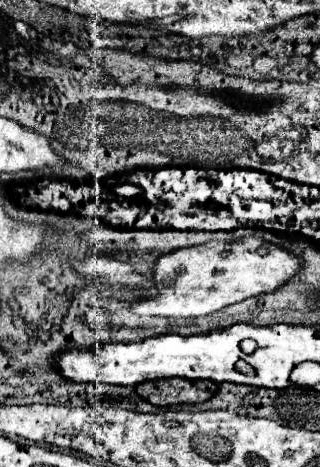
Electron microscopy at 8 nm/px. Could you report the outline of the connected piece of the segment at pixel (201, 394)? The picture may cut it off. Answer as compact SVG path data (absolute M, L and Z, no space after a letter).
M151 380L147 384L135 386L137 394L155 406L173 406L173 404L195 404L209 400L217 384L211 380Z

